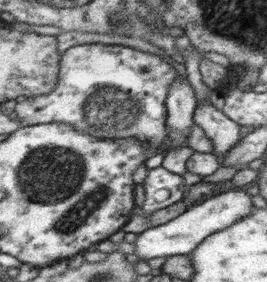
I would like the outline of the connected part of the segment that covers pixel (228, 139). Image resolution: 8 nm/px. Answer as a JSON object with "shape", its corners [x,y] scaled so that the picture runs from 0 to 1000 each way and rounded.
{"shape":[[[787,355],[738,365],[723,436],[772,468],[772,482],[801,518],[794,543],[816,553],[816,571],[831,571],[846,539],[903,489],[903,447],[846,415],[835,394],[816,394]]]}

